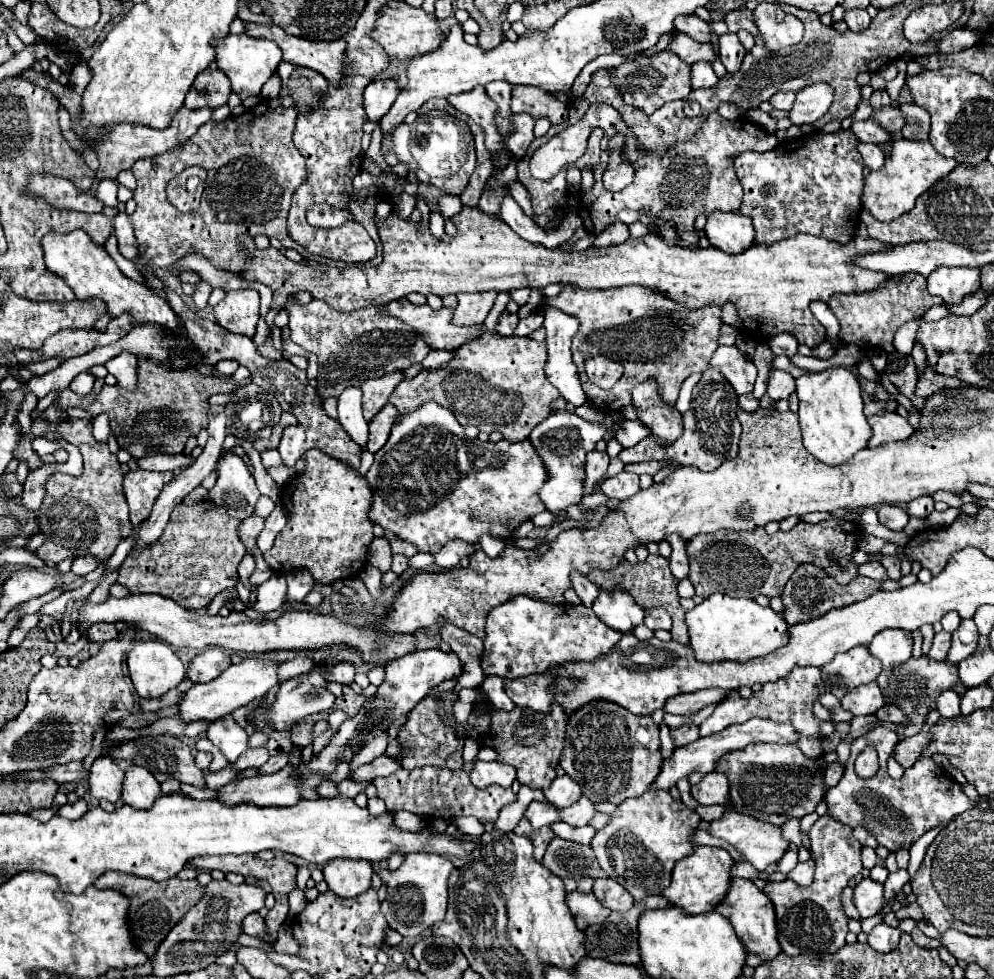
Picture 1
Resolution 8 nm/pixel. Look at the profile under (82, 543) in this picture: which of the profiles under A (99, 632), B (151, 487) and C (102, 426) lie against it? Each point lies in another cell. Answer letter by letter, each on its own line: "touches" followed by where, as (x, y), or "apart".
A: apart
B: touches (126, 503)
C: touches (94, 437)

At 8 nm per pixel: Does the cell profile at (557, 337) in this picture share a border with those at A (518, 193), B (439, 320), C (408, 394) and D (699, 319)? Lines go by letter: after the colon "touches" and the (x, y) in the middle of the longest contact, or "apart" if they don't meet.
A: apart
B: apart
C: touches (546, 373)
D: touches (571, 344)

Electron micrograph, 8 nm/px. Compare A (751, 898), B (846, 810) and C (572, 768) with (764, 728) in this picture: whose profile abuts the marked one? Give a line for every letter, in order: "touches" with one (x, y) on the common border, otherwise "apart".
A: apart
B: apart
C: touches (655, 774)

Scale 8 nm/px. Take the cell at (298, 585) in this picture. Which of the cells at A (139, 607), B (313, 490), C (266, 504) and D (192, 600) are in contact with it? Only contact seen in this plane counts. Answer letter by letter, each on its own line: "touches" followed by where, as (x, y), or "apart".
A: touches (292, 609)
B: touches (307, 571)
C: apart
D: apart

